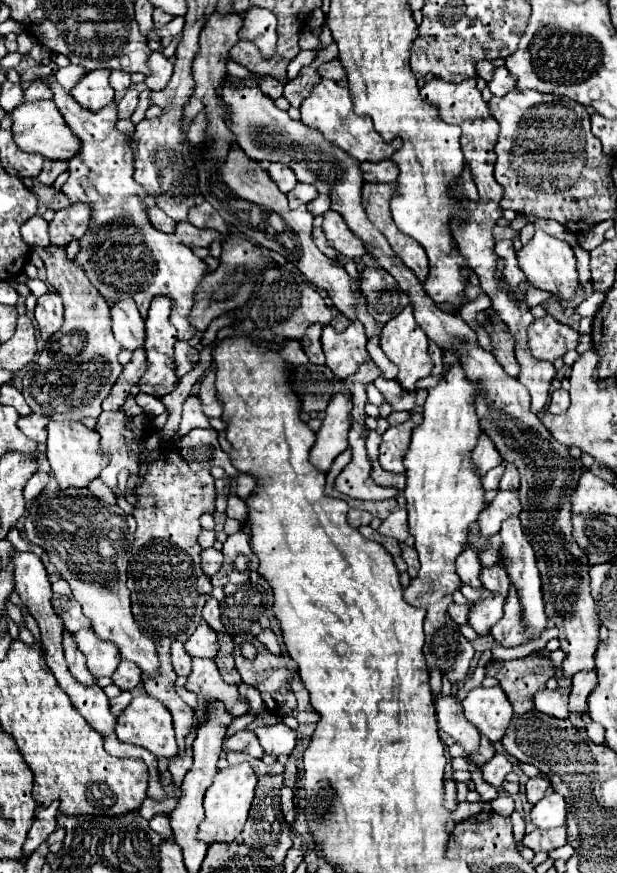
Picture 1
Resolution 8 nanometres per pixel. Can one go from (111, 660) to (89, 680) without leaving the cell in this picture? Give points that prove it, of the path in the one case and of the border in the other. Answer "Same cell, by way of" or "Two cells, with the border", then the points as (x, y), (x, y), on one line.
Two cells, with the border (73, 635), (78, 650), (85, 656), (86, 666), (90, 674), (97, 679)

